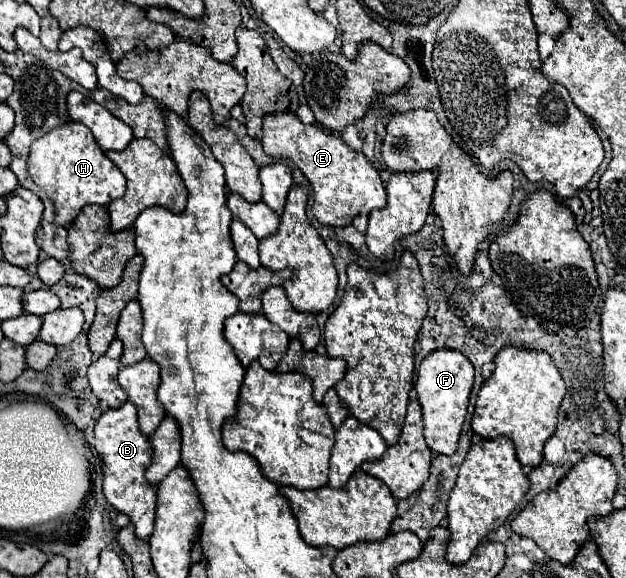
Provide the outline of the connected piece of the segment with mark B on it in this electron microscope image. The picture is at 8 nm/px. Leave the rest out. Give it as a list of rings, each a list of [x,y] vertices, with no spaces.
[[[126,400],[120,408],[106,410],[96,426],[96,450],[104,462],[104,496],[106,500],[120,512],[128,514],[132,524],[136,526],[138,538],[148,538],[154,530],[154,516],[156,516],[156,486],[146,480],[146,468],[152,464],[152,446],[148,436],[144,436],[138,428],[136,406]]]

